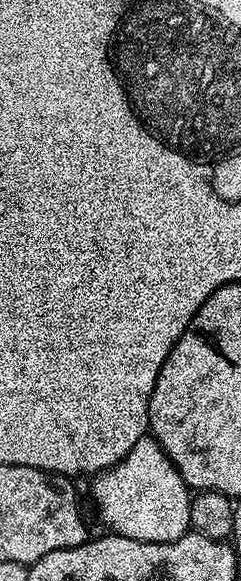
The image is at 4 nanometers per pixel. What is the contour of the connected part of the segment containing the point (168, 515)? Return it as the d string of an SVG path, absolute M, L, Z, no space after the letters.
M140 438L123 460L95 475L91 482L92 502L111 533L143 542L173 542L189 533L193 495L155 438Z

